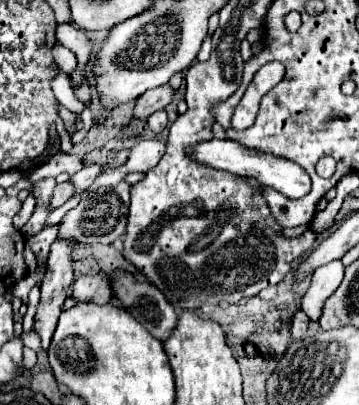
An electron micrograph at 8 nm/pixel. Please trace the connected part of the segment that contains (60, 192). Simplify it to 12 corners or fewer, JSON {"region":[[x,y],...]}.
{"region":[[58,183],[50,211],[72,197],[72,183]]}

